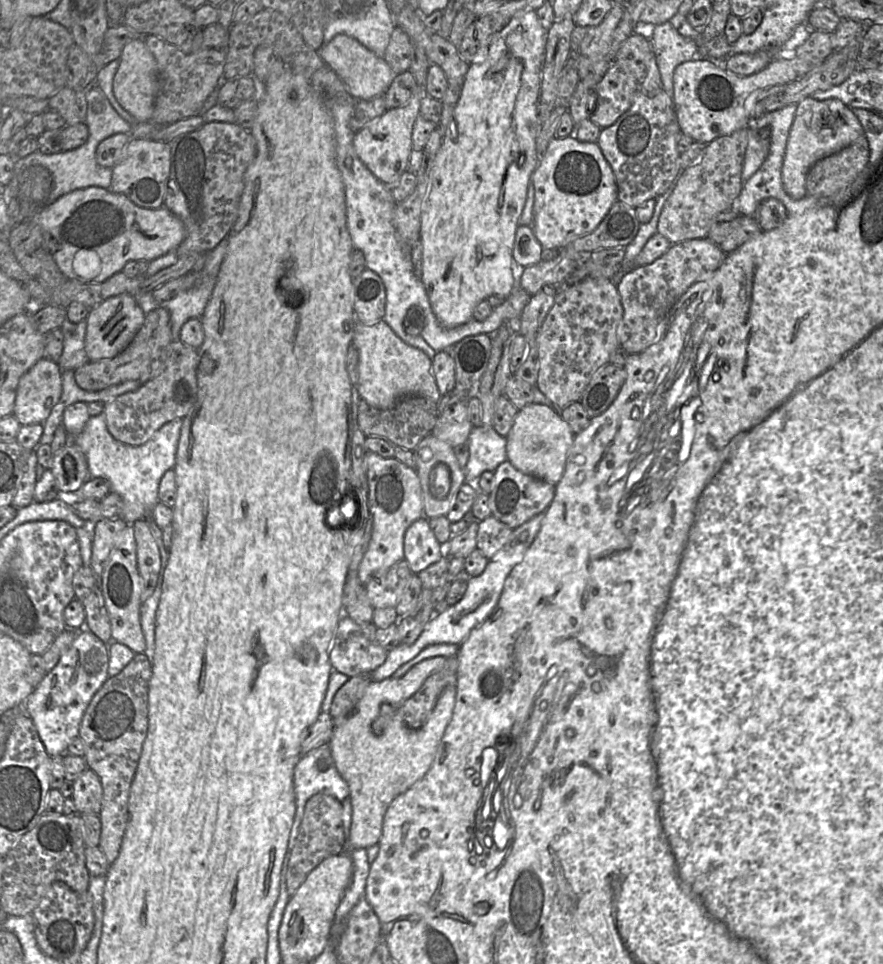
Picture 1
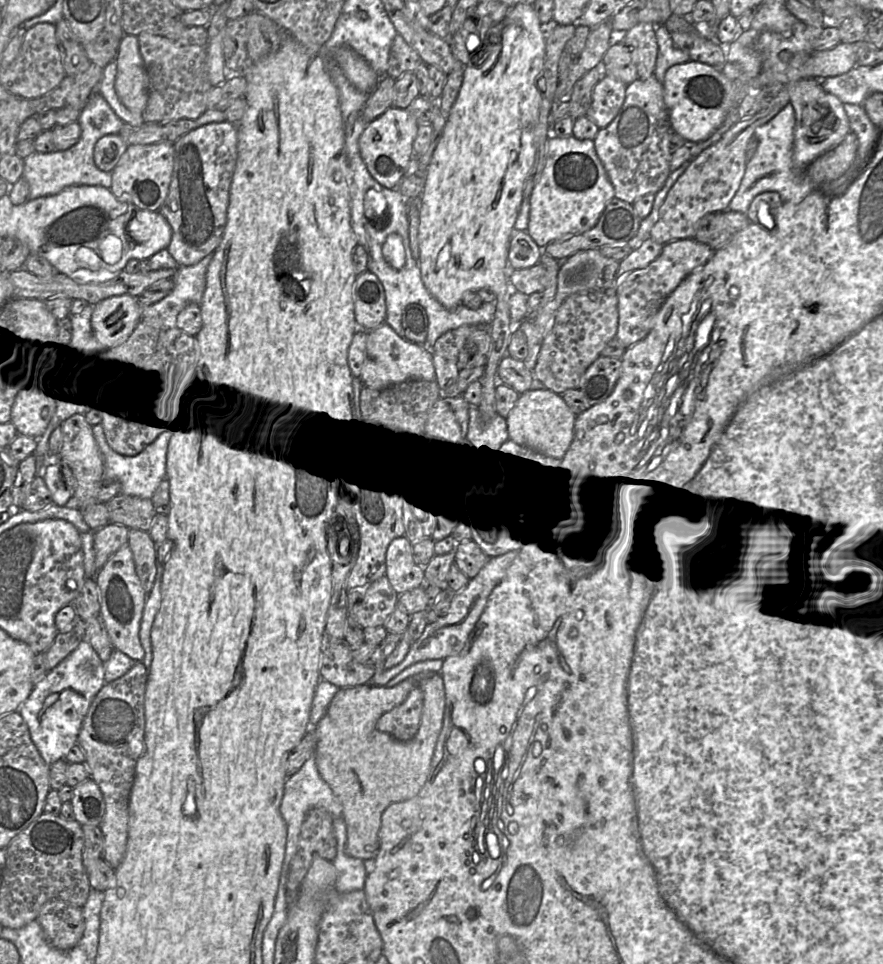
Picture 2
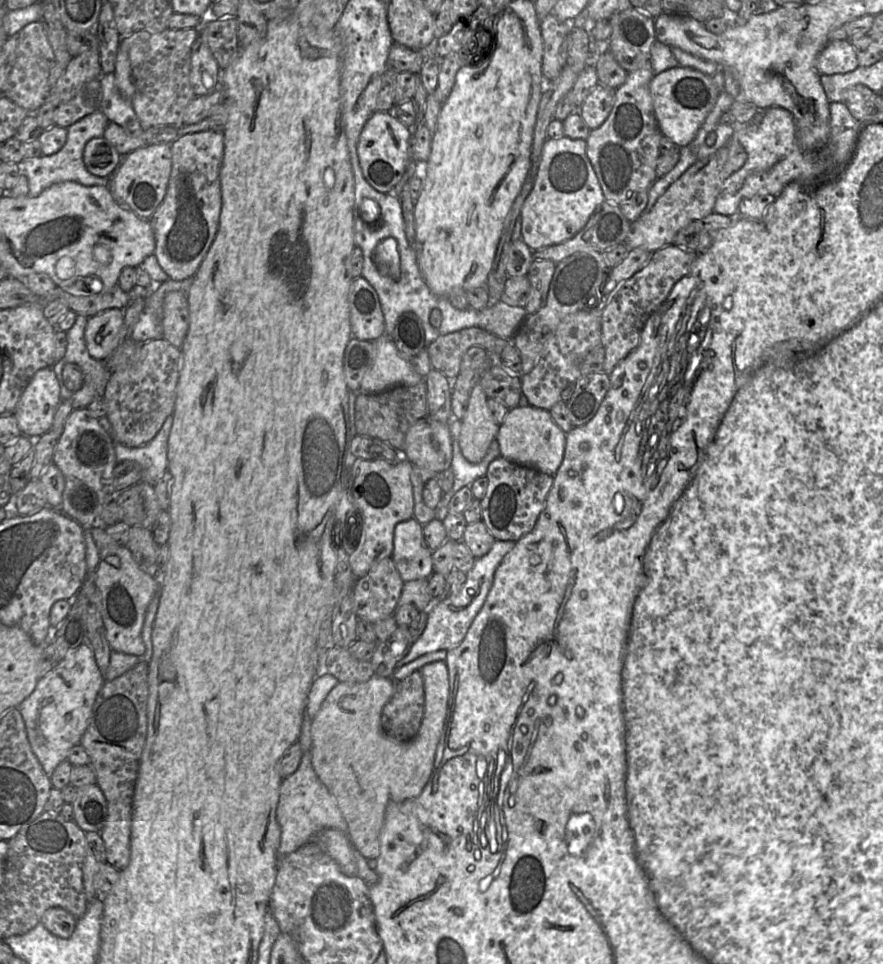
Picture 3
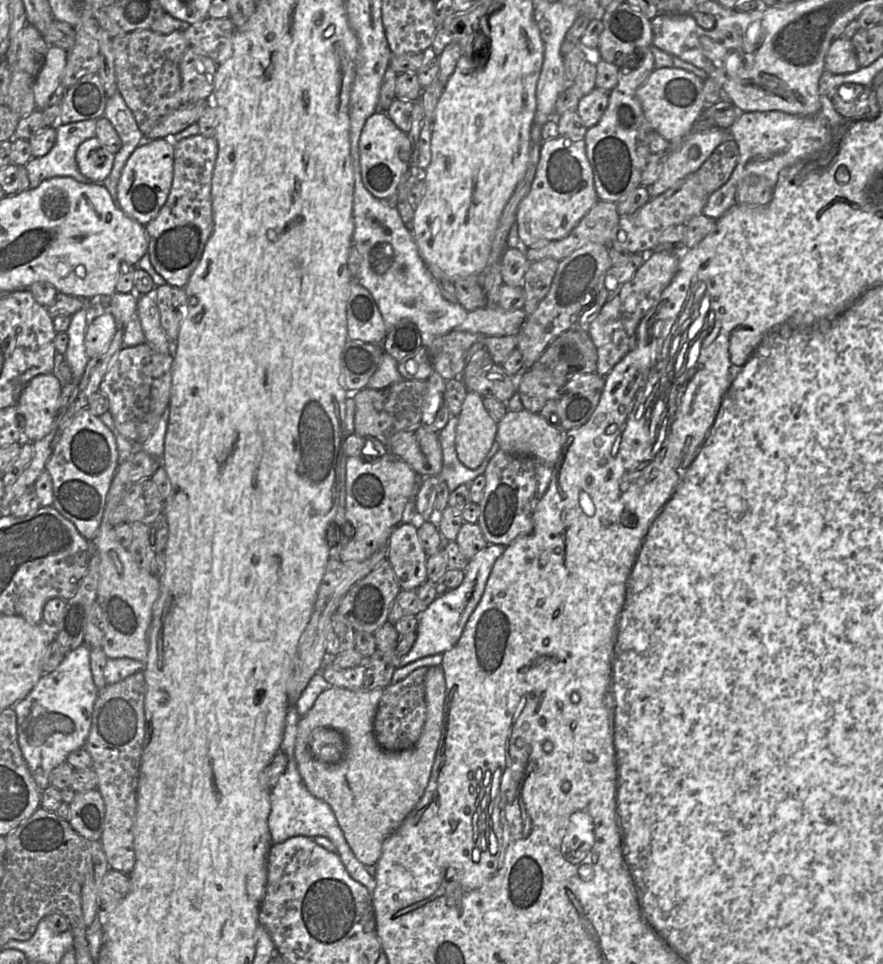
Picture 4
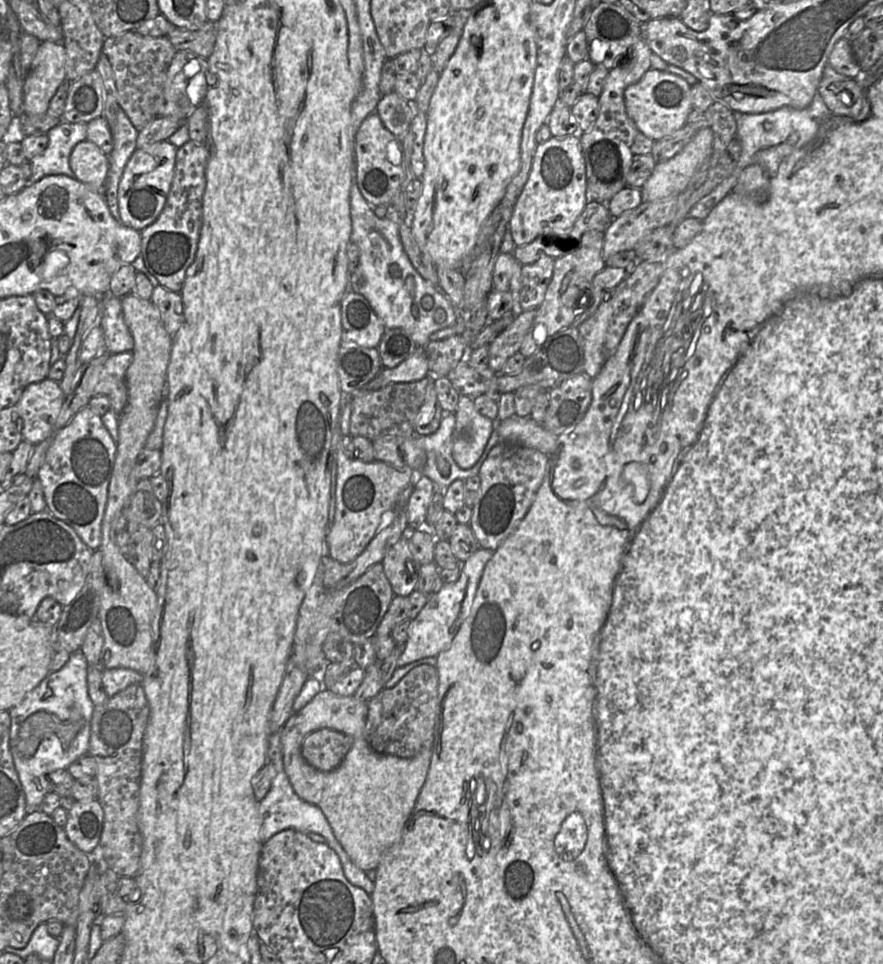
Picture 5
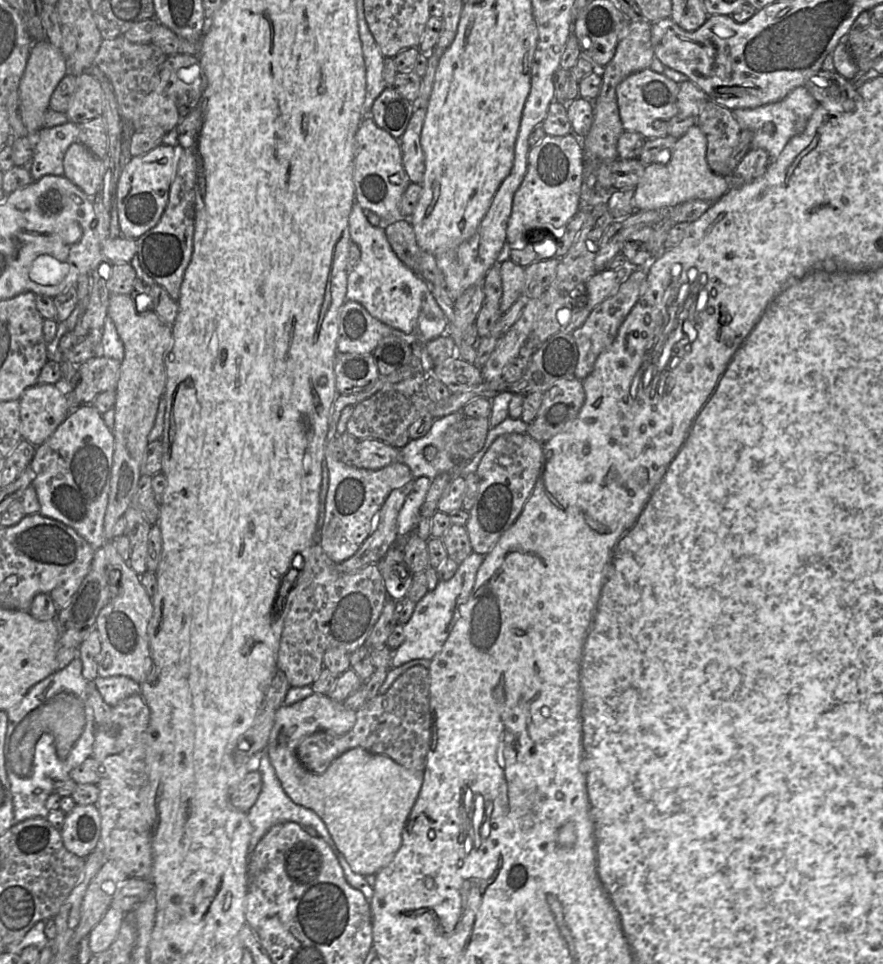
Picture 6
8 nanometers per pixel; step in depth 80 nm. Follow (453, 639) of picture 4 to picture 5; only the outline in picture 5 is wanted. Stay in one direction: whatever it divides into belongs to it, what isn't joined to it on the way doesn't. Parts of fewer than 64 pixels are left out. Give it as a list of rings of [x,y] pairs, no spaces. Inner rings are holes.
[[[488,549],[477,550],[465,562],[461,562],[460,578],[455,583],[444,584],[438,592],[428,596],[428,601],[423,609],[411,621],[408,639],[397,661],[397,668],[422,658],[437,657],[439,653],[450,647],[461,624],[470,612],[486,565],[494,553],[495,551]]]

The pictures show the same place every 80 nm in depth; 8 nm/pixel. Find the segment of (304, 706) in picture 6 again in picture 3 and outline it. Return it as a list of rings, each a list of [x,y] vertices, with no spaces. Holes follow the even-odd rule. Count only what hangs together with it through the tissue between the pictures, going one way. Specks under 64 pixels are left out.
[[[445,661],[433,662],[420,669],[424,680],[424,716],[417,735],[408,742],[389,737],[382,729],[381,715],[384,706],[395,692],[393,678],[373,676],[366,682],[338,684],[330,691],[311,723],[312,744],[310,756],[319,780],[334,796],[346,821],[352,846],[365,859],[377,859],[380,854],[380,834],[389,803],[403,802],[421,794],[433,769],[438,744],[442,737],[449,705],[449,676]]]

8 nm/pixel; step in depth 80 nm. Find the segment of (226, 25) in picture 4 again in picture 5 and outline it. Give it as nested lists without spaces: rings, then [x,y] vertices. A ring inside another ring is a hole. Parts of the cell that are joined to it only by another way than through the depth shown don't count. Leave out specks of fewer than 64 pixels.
[[[207,20],[197,30],[174,28],[166,36],[177,51],[189,50],[201,57],[208,58],[213,53],[217,32],[217,21]]]

